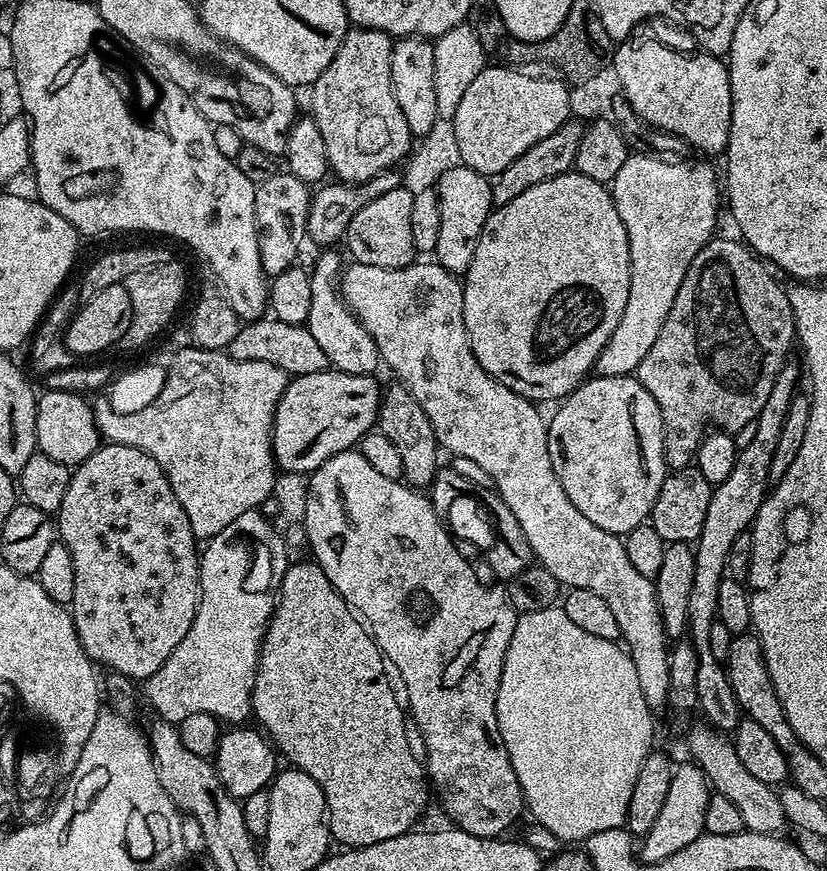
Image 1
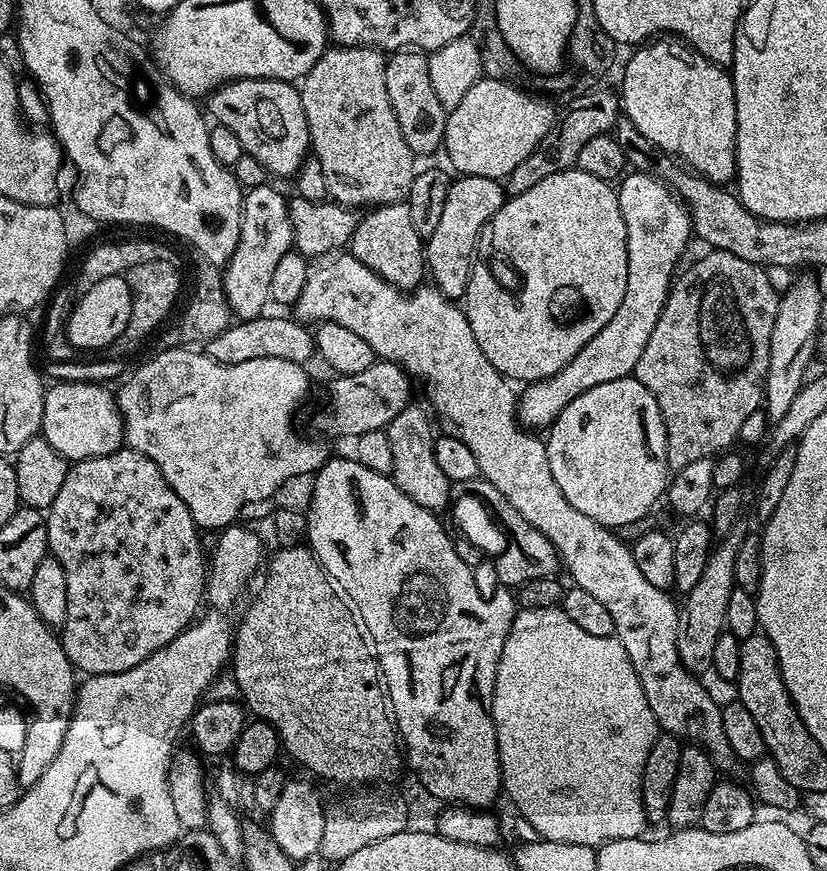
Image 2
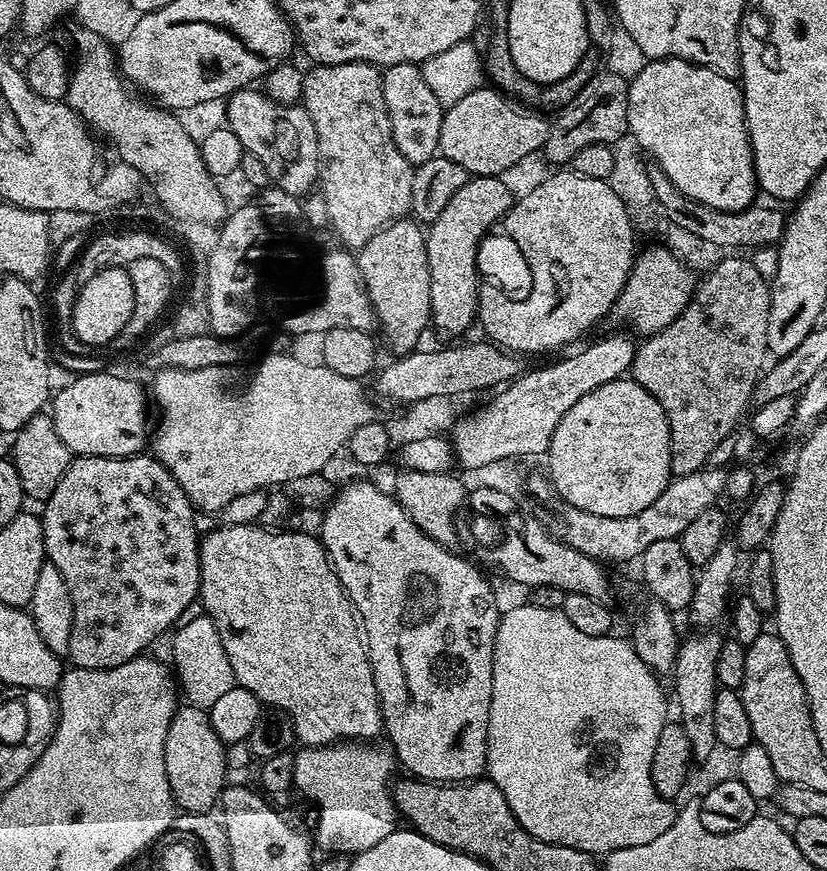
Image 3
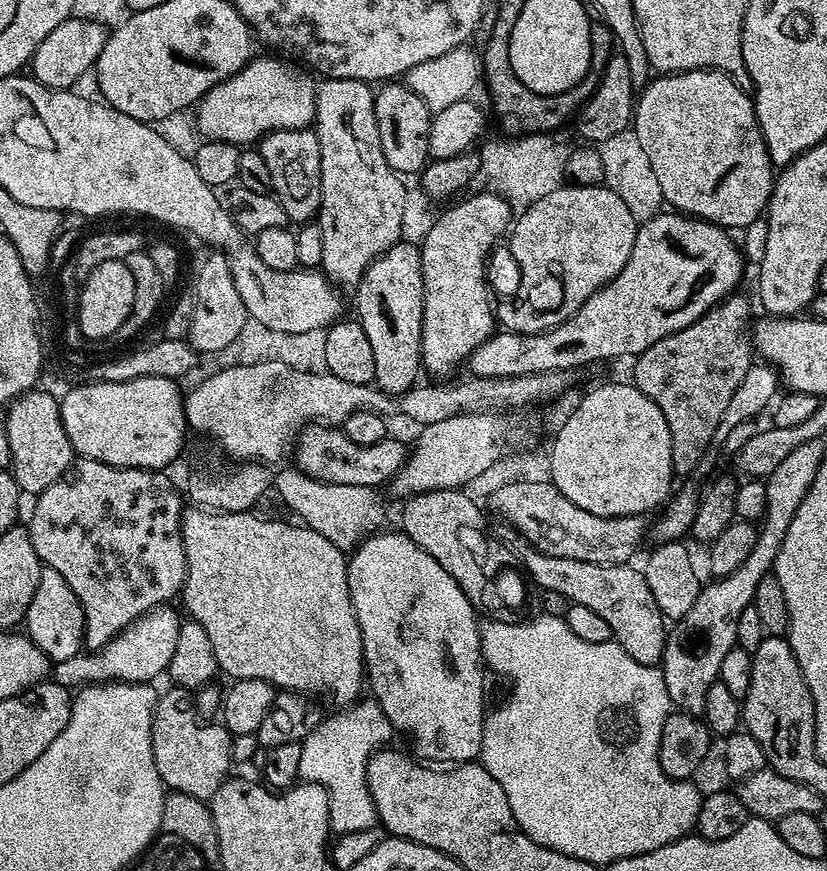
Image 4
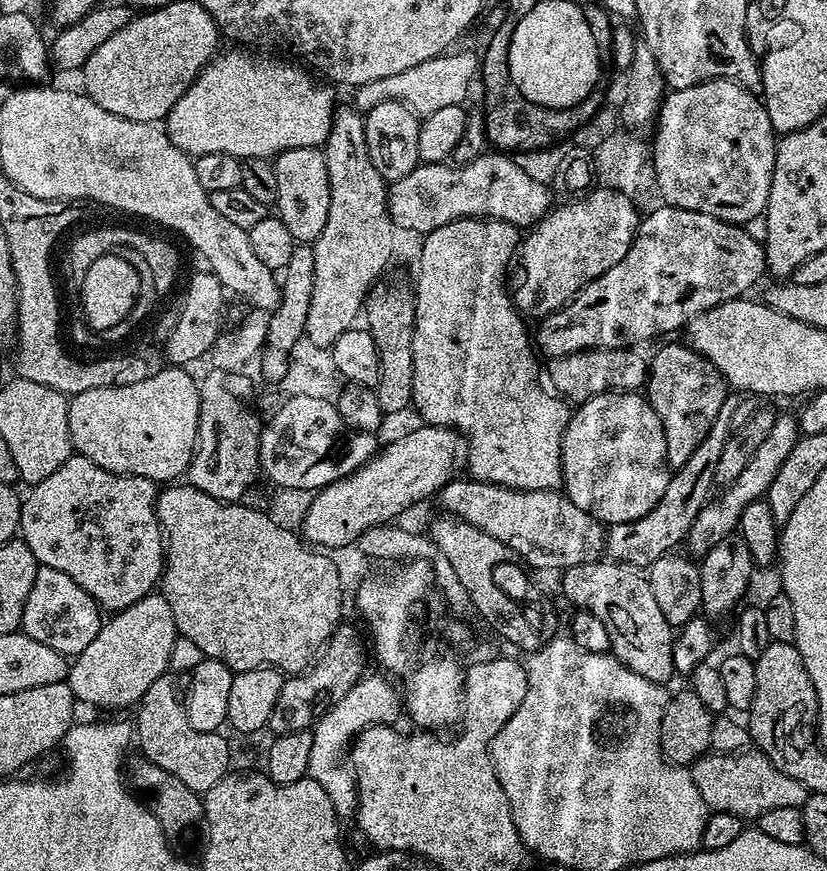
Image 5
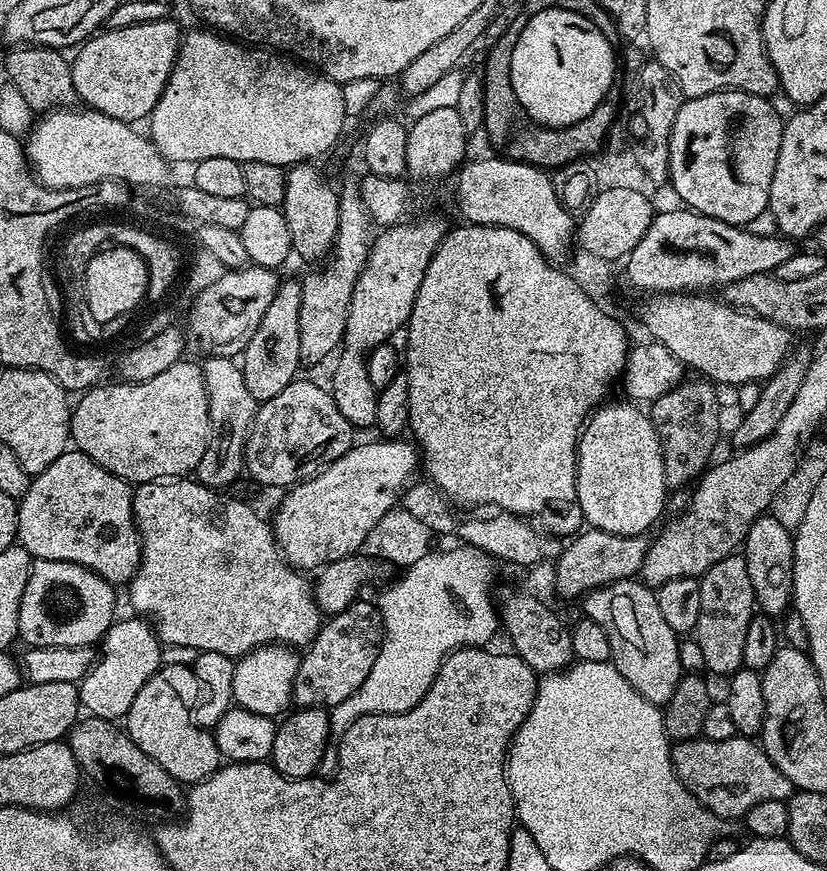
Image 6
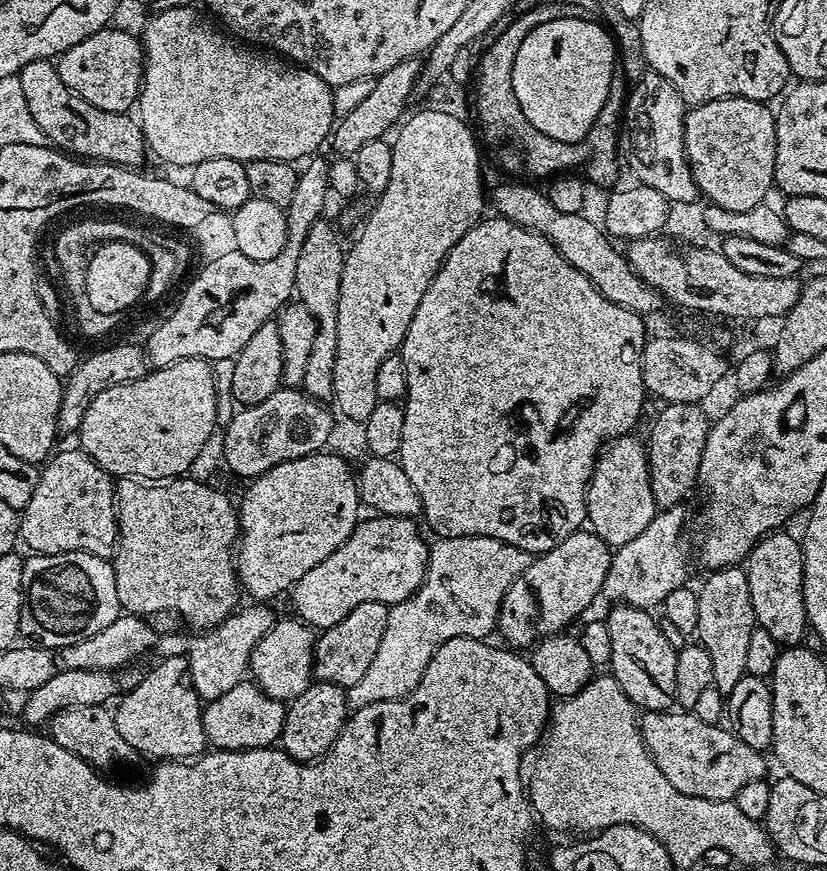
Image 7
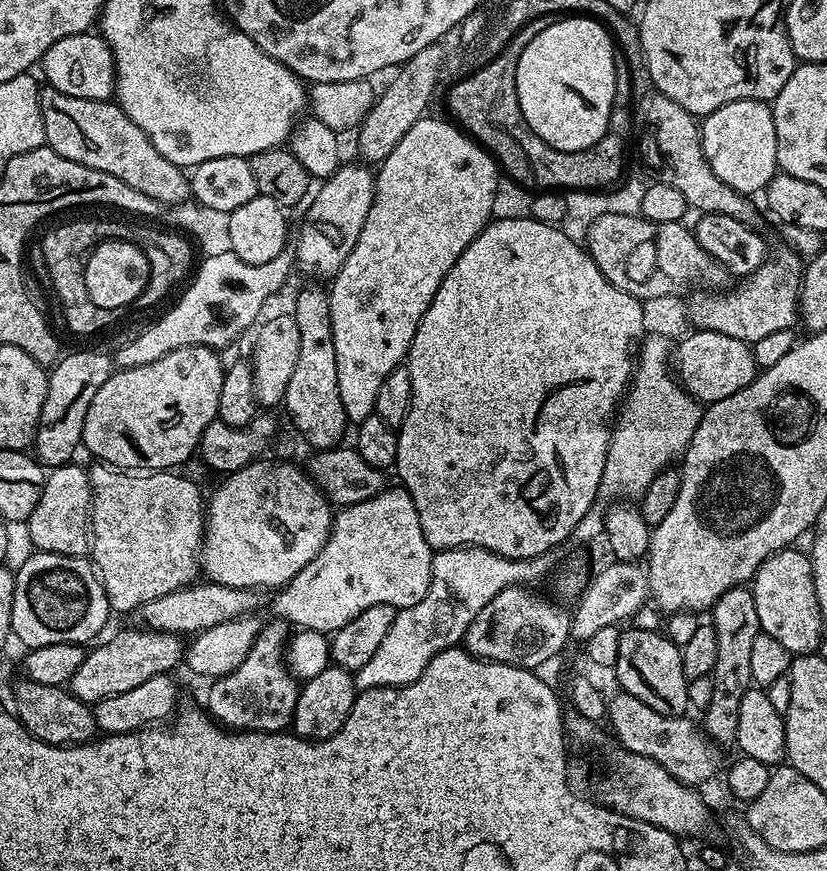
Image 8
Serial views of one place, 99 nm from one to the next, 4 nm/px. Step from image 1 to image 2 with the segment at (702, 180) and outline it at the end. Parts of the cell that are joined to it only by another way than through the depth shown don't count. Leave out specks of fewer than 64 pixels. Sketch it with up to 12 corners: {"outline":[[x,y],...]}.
{"outline":[[632,170],[626,294],[614,318],[518,396],[547,430],[602,382],[632,376],[693,239],[684,201]]}

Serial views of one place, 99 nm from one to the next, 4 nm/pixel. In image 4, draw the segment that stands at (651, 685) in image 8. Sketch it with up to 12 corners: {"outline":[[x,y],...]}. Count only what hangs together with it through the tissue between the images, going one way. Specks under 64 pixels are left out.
{"outline":[[519,549],[527,579],[606,618],[643,664],[666,617],[639,567]]}

